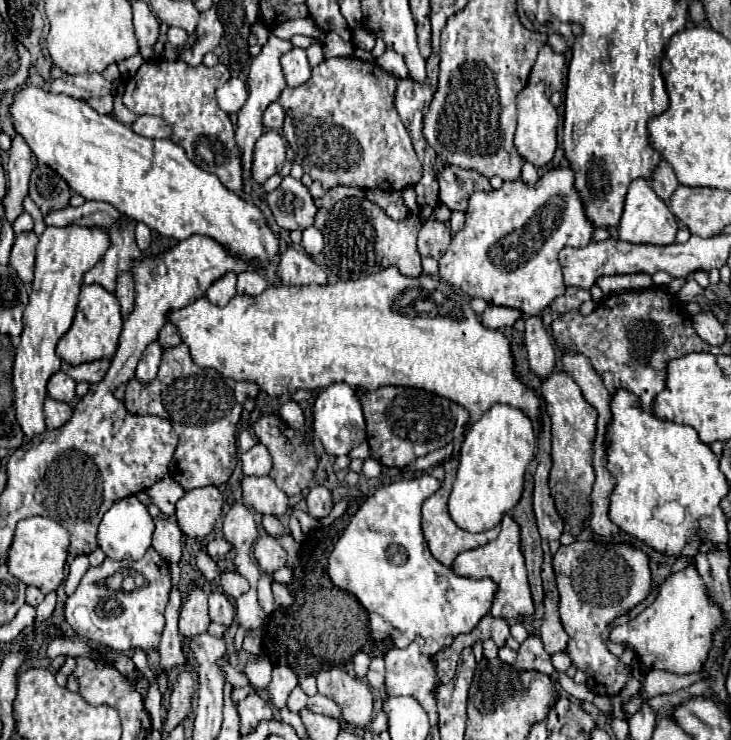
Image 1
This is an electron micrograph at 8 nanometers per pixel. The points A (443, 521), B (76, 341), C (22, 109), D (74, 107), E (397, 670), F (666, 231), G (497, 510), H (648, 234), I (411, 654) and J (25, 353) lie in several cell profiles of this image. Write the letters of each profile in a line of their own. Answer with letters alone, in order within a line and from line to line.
A
B
C D
E I
F H
G
J

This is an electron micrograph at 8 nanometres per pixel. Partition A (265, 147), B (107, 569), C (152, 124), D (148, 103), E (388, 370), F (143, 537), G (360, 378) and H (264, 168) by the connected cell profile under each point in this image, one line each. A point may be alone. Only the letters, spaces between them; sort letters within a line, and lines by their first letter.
A H
B
C
D
E G
F

